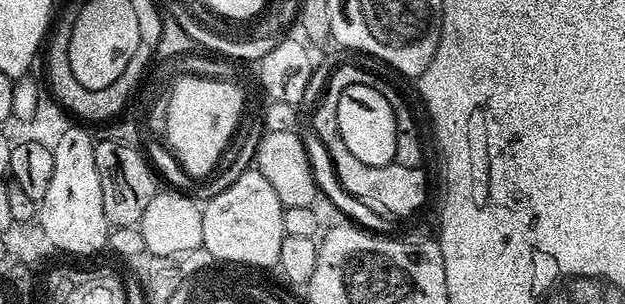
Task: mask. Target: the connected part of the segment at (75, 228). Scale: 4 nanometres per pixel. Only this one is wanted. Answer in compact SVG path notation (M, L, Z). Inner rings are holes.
M73 126L53 149L55 170L51 174L51 186L47 194L39 201L39 225L48 243L61 252L70 252L73 256L89 256L108 245L111 225L103 214L103 186L99 186L99 170L95 166L95 140L89 137L79 126Z

